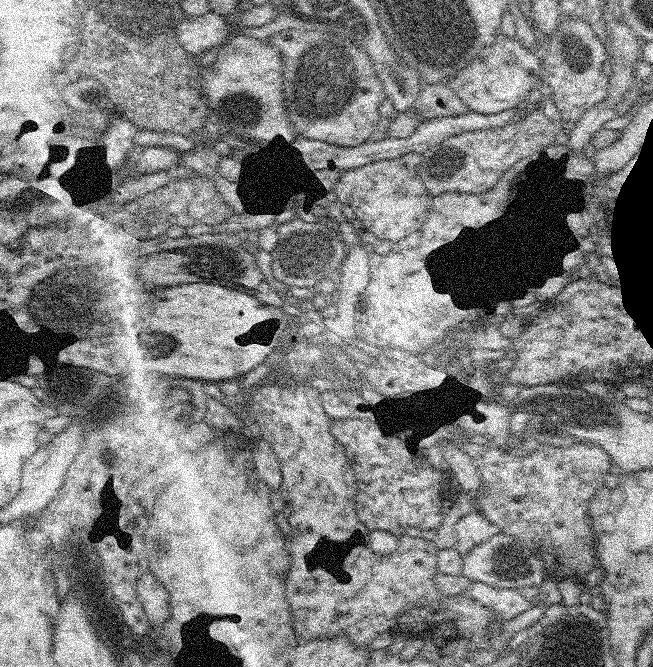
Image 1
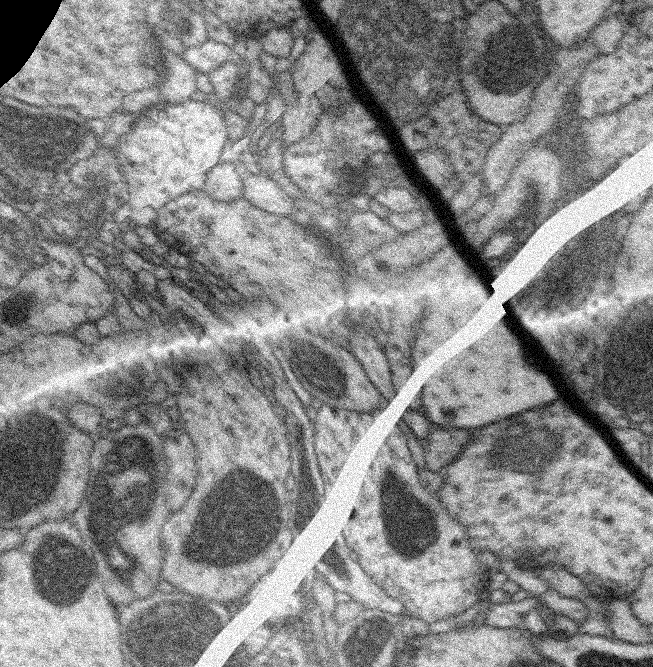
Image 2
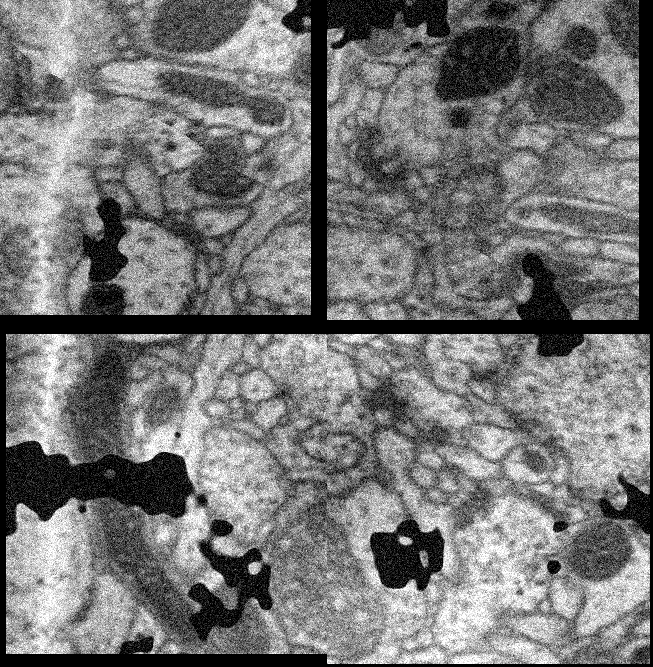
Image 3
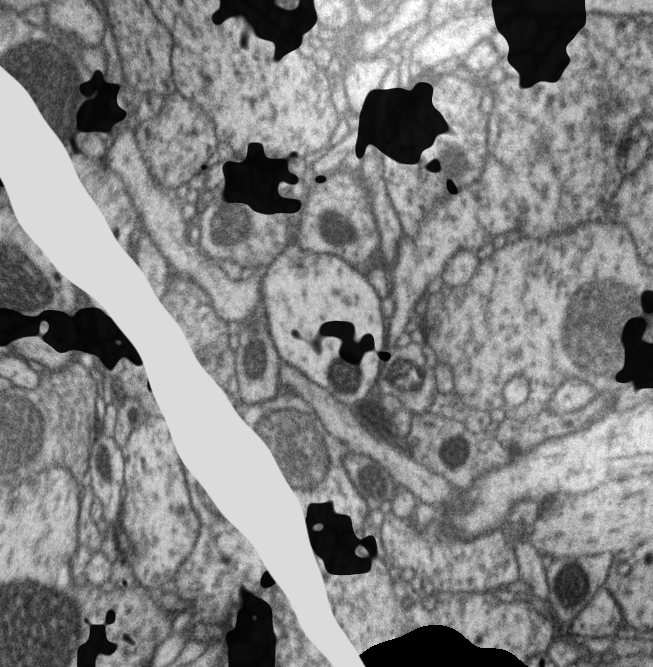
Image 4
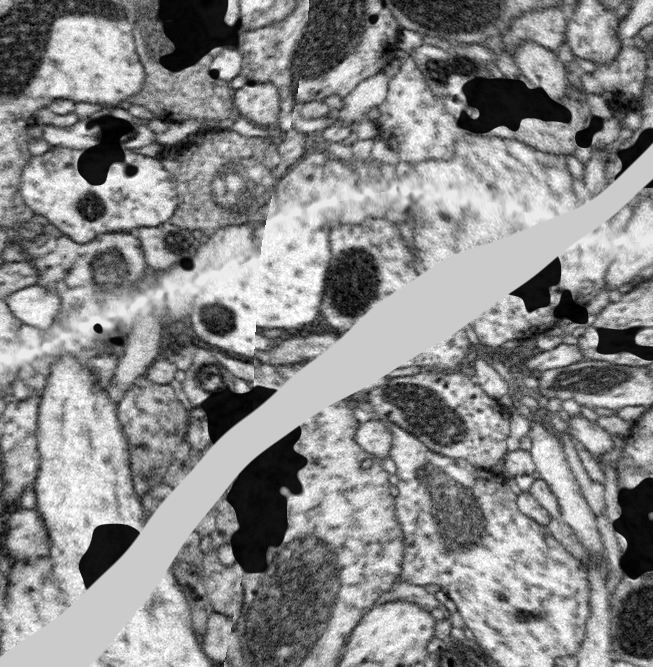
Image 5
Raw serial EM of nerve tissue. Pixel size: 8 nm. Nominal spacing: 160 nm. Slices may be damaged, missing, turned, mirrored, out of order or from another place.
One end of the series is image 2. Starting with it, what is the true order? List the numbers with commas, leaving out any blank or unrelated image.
2, 3, 1, 4, 5

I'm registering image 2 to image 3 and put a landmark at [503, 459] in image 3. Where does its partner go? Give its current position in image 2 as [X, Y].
[214, 46]

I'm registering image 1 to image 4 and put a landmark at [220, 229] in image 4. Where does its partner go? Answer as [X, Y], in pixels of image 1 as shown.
[294, 235]

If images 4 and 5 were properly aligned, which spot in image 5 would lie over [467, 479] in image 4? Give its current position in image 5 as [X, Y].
[116, 454]

